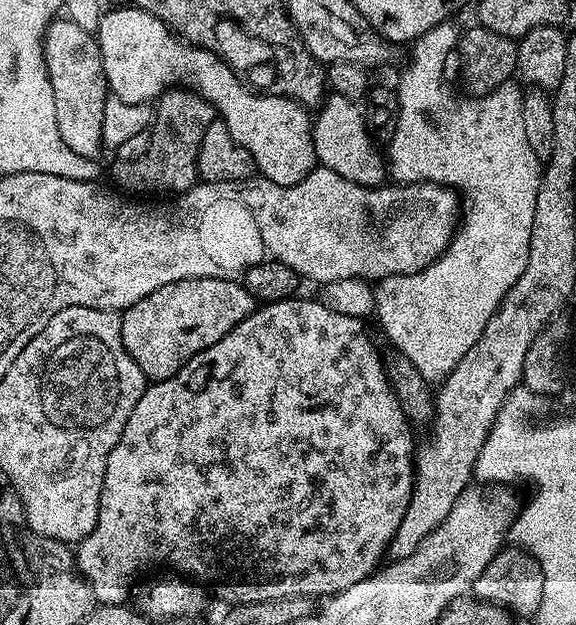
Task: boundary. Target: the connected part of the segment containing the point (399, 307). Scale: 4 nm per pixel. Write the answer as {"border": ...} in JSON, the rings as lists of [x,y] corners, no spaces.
{"border":[[[448,22],[433,26],[433,30],[429,30],[425,35],[414,41],[415,57],[412,58],[411,65],[404,70],[399,84],[397,83],[399,114],[395,117],[395,133],[392,134],[389,141],[391,149],[386,149],[385,156],[389,161],[390,179],[391,176],[395,179],[392,181],[399,184],[445,184],[459,193],[461,197],[461,219],[458,228],[455,229],[454,238],[449,242],[447,249],[432,264],[425,266],[421,271],[413,274],[401,274],[400,276],[386,276],[384,280],[378,281],[374,285],[375,296],[371,293],[372,285],[368,281],[358,280],[357,278],[334,280],[333,283],[324,284],[321,288],[321,292],[323,292],[323,296],[321,295],[322,303],[333,309],[337,314],[367,318],[367,315],[375,308],[376,314],[379,315],[379,324],[383,327],[384,334],[391,339],[390,343],[401,354],[405,354],[405,358],[409,358],[409,362],[413,362],[413,366],[417,366],[419,373],[428,382],[442,382],[457,364],[465,358],[466,352],[481,338],[486,323],[493,318],[495,311],[501,306],[507,291],[517,282],[525,270],[526,263],[529,262],[530,235],[533,231],[534,211],[537,210],[537,190],[544,169],[544,165],[539,161],[532,147],[529,146],[528,137],[525,135],[525,127],[522,122],[523,101],[518,95],[509,97],[507,104],[499,104],[498,99],[500,97],[495,94],[482,97],[481,102],[471,102],[475,104],[450,104],[447,101],[447,96],[443,93],[443,63],[450,58],[451,52],[453,56],[461,35],[460,29],[455,29],[453,25],[454,23]]]}

